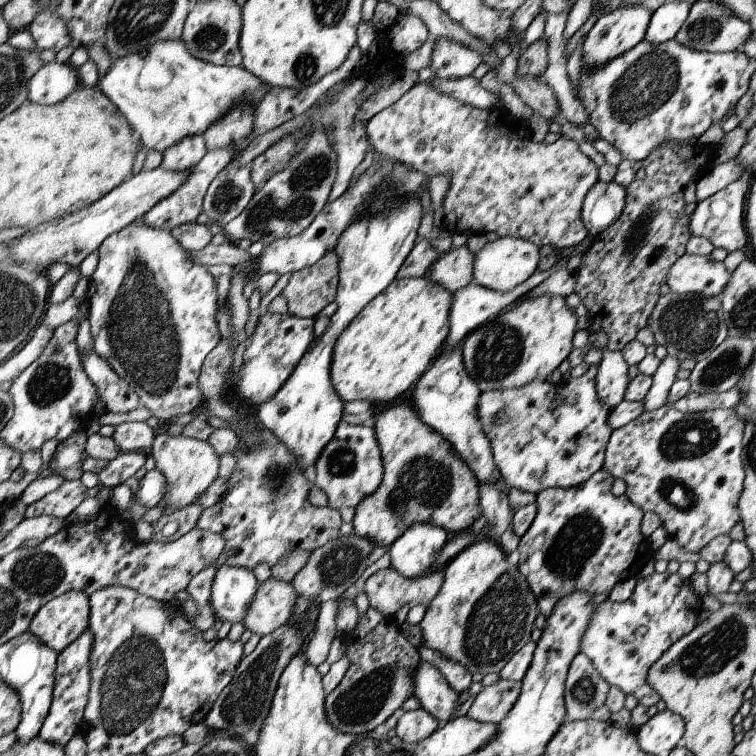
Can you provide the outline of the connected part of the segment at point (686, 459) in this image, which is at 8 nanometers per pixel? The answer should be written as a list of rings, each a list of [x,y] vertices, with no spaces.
[[[668,405],[652,412],[644,411],[638,418],[613,430],[605,450],[603,467],[626,482],[625,496],[644,512],[656,512],[661,525],[686,552],[698,554],[706,542],[730,530],[740,522],[738,502],[743,491],[745,470],[742,466],[742,439],[745,422],[734,409],[683,413]]]

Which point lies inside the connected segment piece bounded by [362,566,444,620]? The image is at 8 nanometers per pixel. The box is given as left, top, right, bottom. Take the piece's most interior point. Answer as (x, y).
(387, 591)

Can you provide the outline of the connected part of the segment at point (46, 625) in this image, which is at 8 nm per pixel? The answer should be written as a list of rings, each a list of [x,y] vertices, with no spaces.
[[[71,590],[53,598],[36,613],[29,631],[57,653],[78,641],[90,625],[90,596]]]

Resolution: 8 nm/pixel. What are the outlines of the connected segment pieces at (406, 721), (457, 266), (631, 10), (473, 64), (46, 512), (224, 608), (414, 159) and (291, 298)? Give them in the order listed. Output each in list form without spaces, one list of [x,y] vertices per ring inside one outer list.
[[[420,707],[404,712],[395,727],[397,737],[405,743],[415,743],[432,736],[441,726],[427,710]]]
[[[466,245],[459,248],[450,248],[440,254],[436,262],[430,266],[427,277],[454,293],[472,282],[472,266],[474,254]]]
[[[622,6],[598,19],[583,42],[582,61],[588,70],[596,70],[604,66],[608,60],[622,56],[631,48],[636,47],[646,36],[646,30],[652,16],[652,10],[644,6]]]
[[[444,36],[434,39],[432,64],[437,69],[437,78],[458,80],[458,78],[470,76],[480,62],[482,58],[476,50],[456,40],[448,40]]]
[[[81,479],[64,480],[59,488],[28,505],[24,520],[39,516],[53,516],[61,519],[70,517],[83,504],[86,490]]]
[[[220,562],[211,586],[209,604],[223,623],[244,622],[259,582],[252,570]]]
[[[422,81],[421,83],[416,83],[400,100],[392,103],[392,106],[388,106],[388,108],[384,108],[384,110],[381,110],[378,114],[372,116],[366,123],[366,132],[378,157],[384,156],[395,161],[403,162],[410,167],[414,167],[414,170],[418,170],[418,172],[429,177],[438,174],[446,174],[446,176],[450,177],[450,190],[448,190],[448,194],[446,194],[446,198],[444,198],[442,210],[444,210],[444,225],[451,230],[452,233],[464,234],[466,232],[468,236],[472,236],[474,232],[496,232],[498,236],[529,240],[532,244],[536,244],[536,246],[539,247],[550,245],[557,251],[562,251],[563,248],[578,246],[584,238],[589,235],[581,217],[581,210],[588,190],[599,181],[599,168],[580,150],[576,141],[563,134],[551,144],[544,141],[536,142],[536,140],[533,140],[529,121],[522,118],[516,119],[504,106],[488,106],[486,109],[476,108],[476,106],[464,104],[464,102],[460,102],[460,100],[448,96],[448,94],[440,94],[440,92],[438,92],[436,88],[432,88],[428,82]]]
[[[330,250],[312,266],[292,273],[282,291],[288,313],[301,319],[314,319],[318,312],[335,301],[338,285],[338,255]]]

